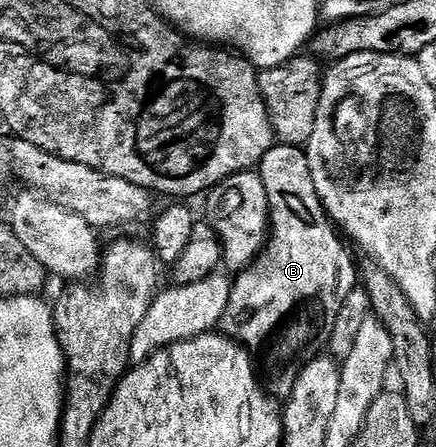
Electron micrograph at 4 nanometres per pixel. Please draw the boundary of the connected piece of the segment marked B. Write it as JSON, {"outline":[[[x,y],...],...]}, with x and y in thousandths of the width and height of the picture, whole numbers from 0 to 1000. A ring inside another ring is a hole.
{"outline":[[[635,320],[606,347],[592,383],[606,400],[615,436],[619,526],[587,588],[539,620],[532,680],[560,680],[550,689],[550,716],[560,725],[642,725],[642,754],[615,779],[606,823],[601,814],[601,841],[610,852],[612,875],[626,888],[661,890],[697,823],[711,819],[711,810],[720,810],[759,772],[761,740],[771,736],[780,696],[821,640],[821,591],[817,600],[798,566],[800,548],[784,535],[782,521],[752,483],[752,472],[739,461],[729,425],[720,425],[711,362],[686,329]]]}

